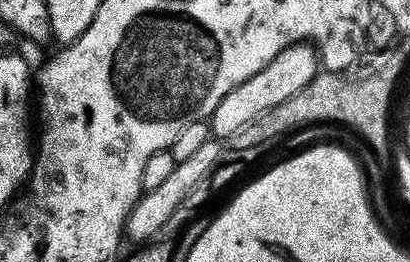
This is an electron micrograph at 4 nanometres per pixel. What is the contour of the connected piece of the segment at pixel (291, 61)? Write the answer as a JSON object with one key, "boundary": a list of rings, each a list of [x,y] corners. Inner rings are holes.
{"boundary":[[[311,42],[295,43],[282,49],[278,57],[274,57],[274,61],[266,65],[266,69],[258,69],[258,73],[251,75],[242,85],[230,89],[230,93],[226,93],[222,101],[218,101],[218,109],[214,109],[214,113],[210,116],[211,134],[221,141],[227,141],[230,133],[242,129],[246,121],[254,121],[258,113],[266,113],[266,109],[274,109],[274,105],[286,101],[286,97],[294,97],[294,93],[305,87],[316,74],[318,74],[318,56]]]}

